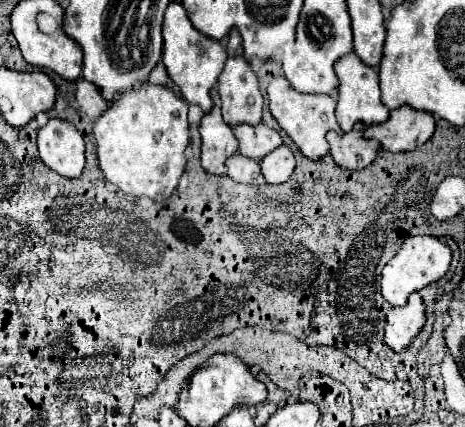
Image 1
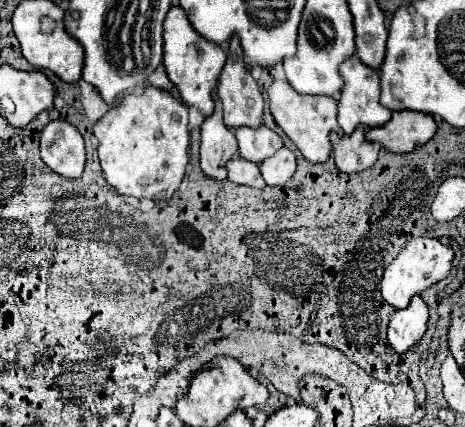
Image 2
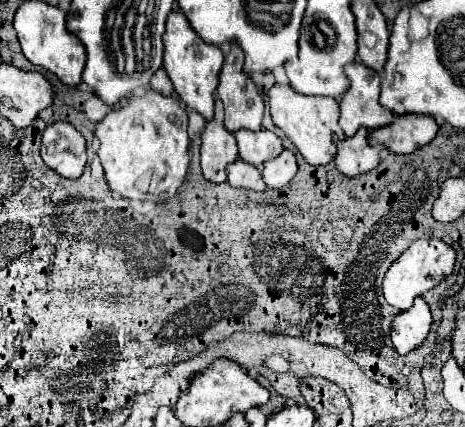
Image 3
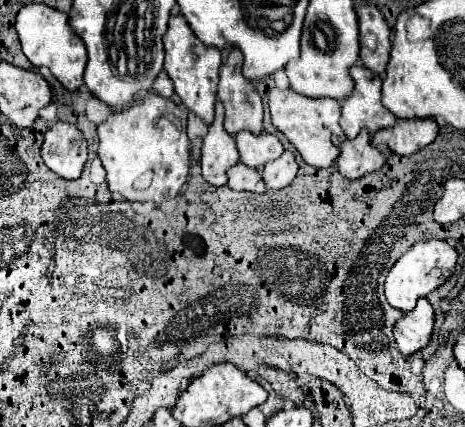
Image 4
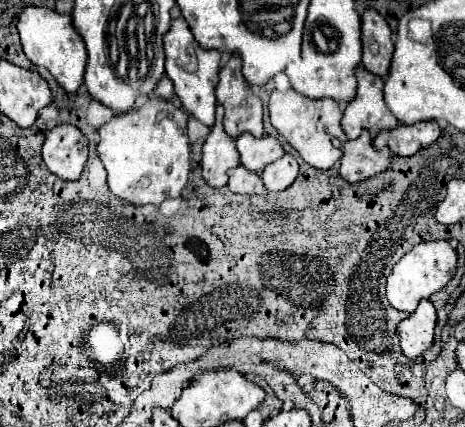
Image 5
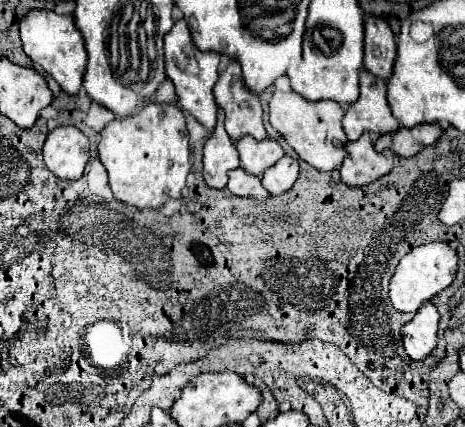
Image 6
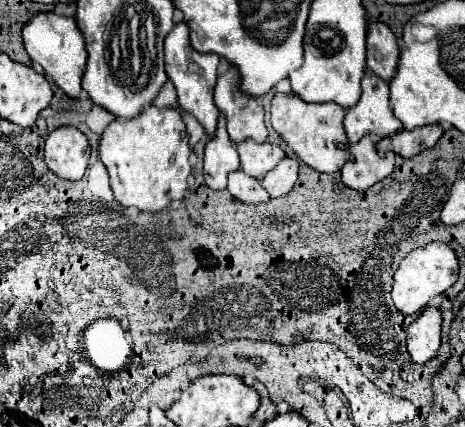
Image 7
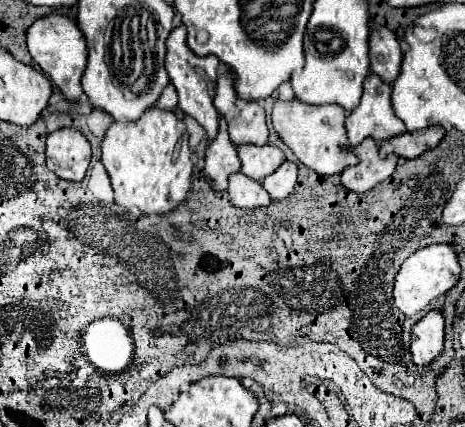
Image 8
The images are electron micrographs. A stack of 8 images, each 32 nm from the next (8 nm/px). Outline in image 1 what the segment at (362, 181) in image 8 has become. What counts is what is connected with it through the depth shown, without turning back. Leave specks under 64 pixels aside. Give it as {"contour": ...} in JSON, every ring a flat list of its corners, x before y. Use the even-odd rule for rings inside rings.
{"contour":[[356,124,352,132,346,132,342,136,336,132,328,132,326,138,330,144,330,154,340,168,362,170,374,162,380,144,376,140,366,140,364,128,364,124]]}

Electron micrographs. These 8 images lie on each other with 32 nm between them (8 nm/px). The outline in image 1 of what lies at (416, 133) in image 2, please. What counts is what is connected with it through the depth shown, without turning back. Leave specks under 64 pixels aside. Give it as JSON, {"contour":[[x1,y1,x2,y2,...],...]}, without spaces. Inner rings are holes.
{"contour":[[402,106,392,110,384,124,368,126,364,138,378,140,388,152,408,152,426,144,434,134,434,126,432,114]]}

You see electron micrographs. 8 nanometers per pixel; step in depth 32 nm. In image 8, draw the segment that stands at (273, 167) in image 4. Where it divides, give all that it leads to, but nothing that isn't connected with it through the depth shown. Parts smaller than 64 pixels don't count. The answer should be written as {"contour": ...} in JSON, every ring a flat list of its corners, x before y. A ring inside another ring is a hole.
{"contour":[[284,162,274,174,270,174,268,178,264,178,262,186,270,194,272,202,284,200,284,198,288,198,294,192,294,186,296,186,296,170,298,170,296,164]]}

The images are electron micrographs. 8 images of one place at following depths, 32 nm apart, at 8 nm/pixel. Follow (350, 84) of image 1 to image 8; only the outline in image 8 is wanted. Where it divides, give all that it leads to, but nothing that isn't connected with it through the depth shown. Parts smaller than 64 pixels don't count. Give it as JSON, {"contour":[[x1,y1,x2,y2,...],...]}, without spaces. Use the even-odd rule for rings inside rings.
{"contour":[[370,74,364,80,362,102,346,116,348,140,352,146,360,144,364,138,374,138,380,142,402,136,406,132,404,122,394,116,390,94,392,88,376,74]]}

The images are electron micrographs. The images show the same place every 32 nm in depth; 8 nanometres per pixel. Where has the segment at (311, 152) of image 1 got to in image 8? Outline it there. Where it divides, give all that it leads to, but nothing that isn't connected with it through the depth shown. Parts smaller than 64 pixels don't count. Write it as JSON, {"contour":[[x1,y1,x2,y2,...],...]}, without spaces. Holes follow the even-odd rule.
{"contour":[[276,100,274,110,272,110,272,124,274,124,274,130,280,136,280,140,294,152,294,156,306,168,314,170,320,176,342,174,344,168,356,166,360,162,360,160,356,160,352,150,348,150,350,142,346,138,344,120,346,120,346,110,336,104,308,106,300,100,294,100,294,102]]}

